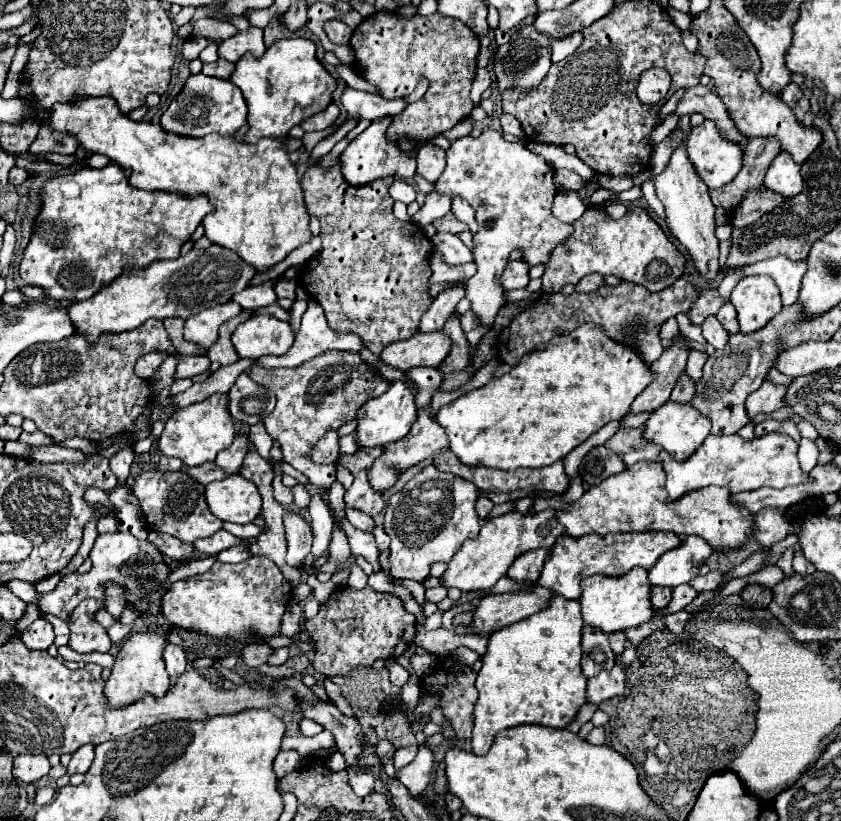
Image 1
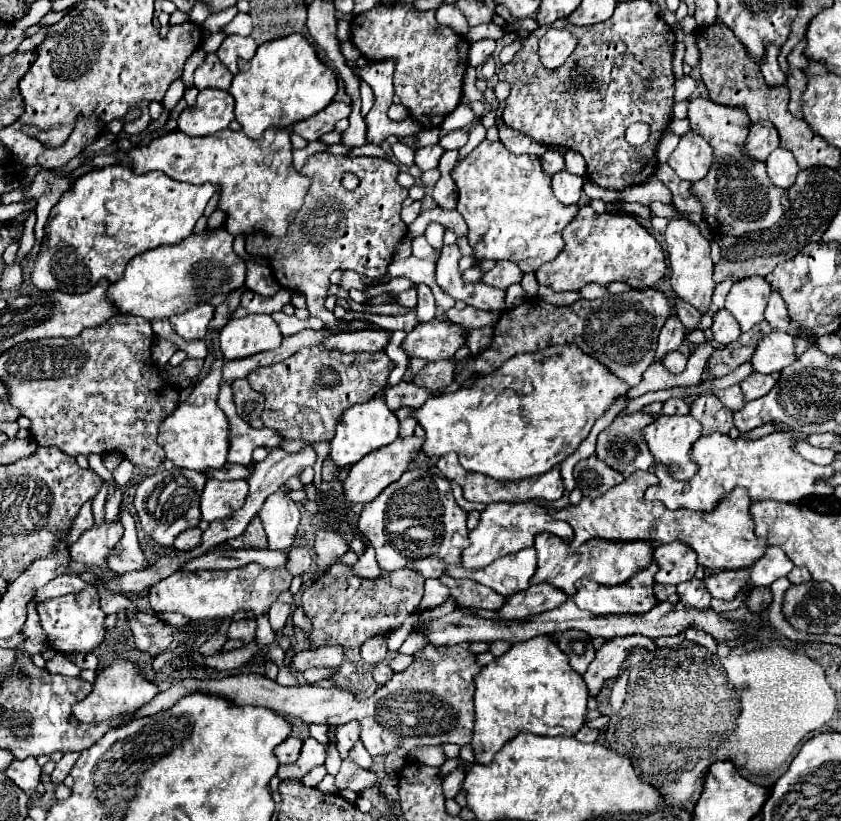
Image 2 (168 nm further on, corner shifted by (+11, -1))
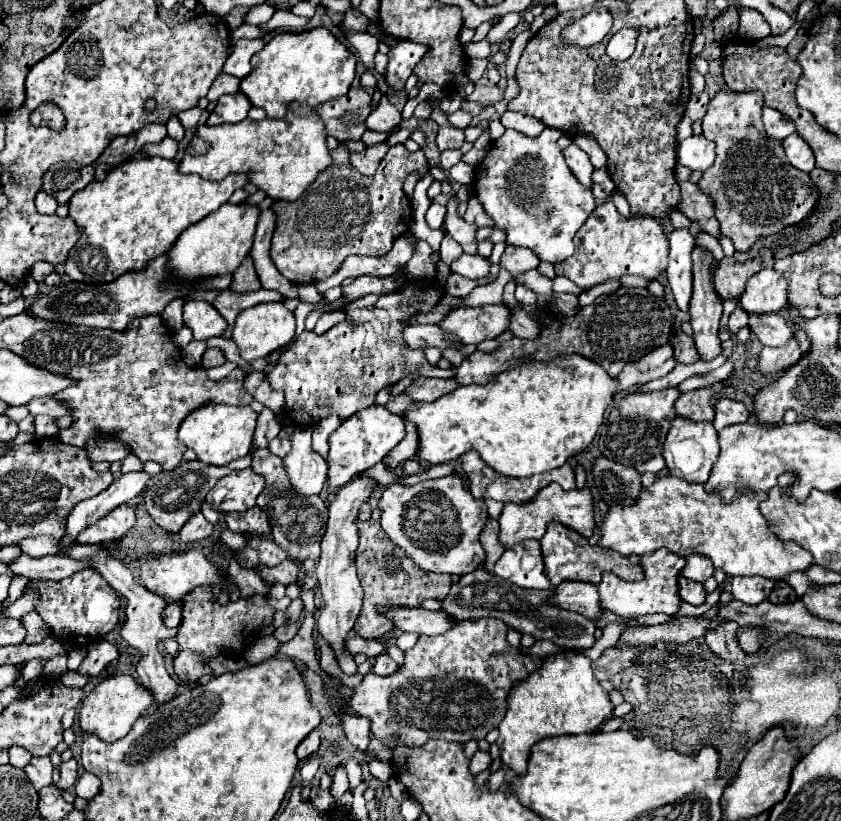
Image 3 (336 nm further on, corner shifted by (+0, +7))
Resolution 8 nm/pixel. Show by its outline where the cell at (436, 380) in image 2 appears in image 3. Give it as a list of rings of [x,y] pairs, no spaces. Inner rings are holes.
[[[418,377],[414,379],[414,383],[404,391],[412,401],[426,401],[432,403],[438,397],[450,393],[456,389],[456,379],[452,381],[444,381],[444,379],[424,379]]]

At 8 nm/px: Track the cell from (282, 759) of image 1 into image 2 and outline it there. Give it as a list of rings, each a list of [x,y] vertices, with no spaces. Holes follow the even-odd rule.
[[[287,737],[281,745],[277,745],[277,747],[275,747],[275,757],[279,759],[279,763],[281,763],[281,765],[295,763],[295,761],[297,761],[297,757],[299,757],[301,745],[303,745],[303,741],[301,741],[301,739]]]

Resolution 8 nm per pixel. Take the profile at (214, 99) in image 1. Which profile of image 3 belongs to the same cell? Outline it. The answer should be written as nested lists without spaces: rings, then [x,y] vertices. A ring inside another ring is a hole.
[[[238,91],[236,95],[224,95],[214,113],[210,113],[208,117],[208,125],[220,125],[220,123],[238,123],[242,119],[246,119],[248,111],[250,111],[250,101],[248,97],[244,97],[242,91]]]

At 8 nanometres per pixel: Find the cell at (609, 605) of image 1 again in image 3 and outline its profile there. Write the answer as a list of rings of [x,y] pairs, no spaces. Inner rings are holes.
[[[662,548],[656,553],[640,556],[639,563],[644,566],[644,579],[638,583],[622,581],[614,573],[602,575],[598,593],[600,593],[600,601],[602,601],[604,609],[608,609],[620,617],[638,617],[638,615],[646,615],[646,613],[664,613],[664,615],[674,617],[682,603],[682,599],[678,595],[678,577],[686,565],[686,559],[676,557],[676,553],[668,553],[666,548]]]

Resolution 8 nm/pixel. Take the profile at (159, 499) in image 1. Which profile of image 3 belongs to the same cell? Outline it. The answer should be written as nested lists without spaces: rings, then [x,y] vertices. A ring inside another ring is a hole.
[[[248,453],[242,459],[232,461],[226,467],[216,467],[216,465],[204,465],[202,461],[182,461],[174,471],[162,471],[160,479],[154,481],[146,493],[144,493],[144,501],[146,501],[146,511],[150,513],[150,517],[154,519],[154,523],[158,527],[162,527],[168,533],[178,533],[182,529],[182,525],[200,511],[200,505],[206,497],[206,493],[216,485],[216,481],[236,469],[244,469],[250,467],[250,459],[252,455]],[[186,493],[186,501],[180,501],[180,495]]]

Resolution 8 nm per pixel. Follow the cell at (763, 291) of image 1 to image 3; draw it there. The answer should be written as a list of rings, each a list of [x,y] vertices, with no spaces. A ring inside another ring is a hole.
[[[762,269],[748,279],[746,291],[740,297],[740,305],[748,313],[778,313],[788,303],[788,283],[774,269]]]

